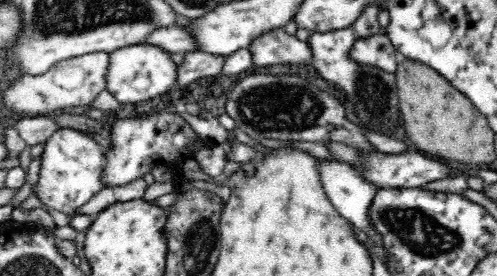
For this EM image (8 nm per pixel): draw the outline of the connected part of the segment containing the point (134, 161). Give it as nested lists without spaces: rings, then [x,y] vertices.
[[[159,111],[144,117],[118,119],[110,130],[112,147],[105,152],[105,168],[103,168],[103,188],[108,186],[123,186],[142,178],[153,168],[169,162],[179,164],[195,150],[193,140],[197,132],[179,113]]]

